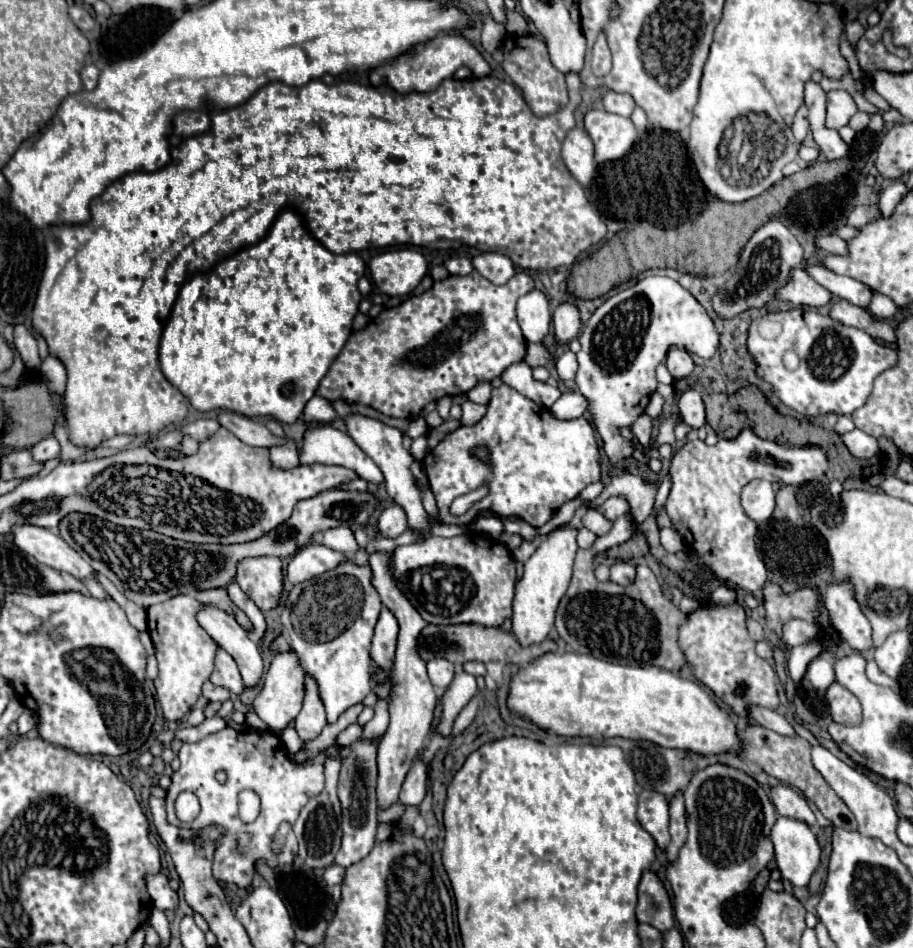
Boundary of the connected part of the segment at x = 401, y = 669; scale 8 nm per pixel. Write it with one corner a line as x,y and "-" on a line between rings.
374,552
370,554
370,568
372,568
372,586
380,594
382,604
392,610
392,614
398,618
400,634
398,634
398,646
396,646
396,658
390,672
390,698
388,698
388,712
390,712
390,726
386,734
382,736
378,744
378,810
390,808
394,802
398,802
400,786
412,768
414,758
424,748
424,742
430,734
432,720
434,720
434,708
438,702
436,688
428,680
426,674
426,662
416,652
416,638
420,630
426,626
426,620
412,608
410,600
392,584
392,572
388,572
388,560
392,560
392,552

